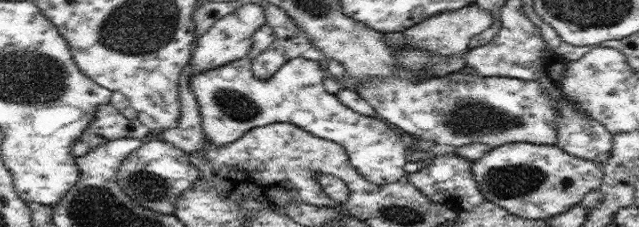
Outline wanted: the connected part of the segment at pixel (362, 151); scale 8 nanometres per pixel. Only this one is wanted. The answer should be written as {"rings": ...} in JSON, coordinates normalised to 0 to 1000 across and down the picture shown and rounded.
{"rings":[[[412,106],[396,154],[396,203],[383,256],[322,308],[321,317],[300,322],[297,339],[299,405],[308,441],[310,480],[316,520],[316,551],[324,617],[341,648],[374,617],[380,590],[399,555],[415,555],[427,542],[455,542],[477,568],[504,612],[521,621],[540,652],[546,714],[579,806],[588,815],[612,811],[632,793],[637,762],[631,744],[637,714],[635,678],[640,652],[628,621],[626,577],[590,511],[568,511],[535,458],[526,419],[512,410],[505,348],[512,335],[512,304],[501,269],[484,264],[474,251],[451,264],[427,335],[408,352],[397,335],[394,273],[430,176],[429,137],[418,106]]]}

